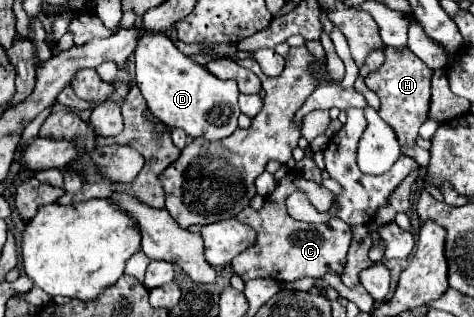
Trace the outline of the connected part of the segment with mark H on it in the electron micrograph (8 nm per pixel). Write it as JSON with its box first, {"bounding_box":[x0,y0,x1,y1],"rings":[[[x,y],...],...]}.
{"bounding_box":[366,48,432,146],"rings":[[[384,48],[384,64],[366,76],[366,86],[380,96],[380,118],[388,122],[396,136],[400,138],[400,146],[416,146],[418,128],[428,118],[430,106],[430,78],[432,70],[408,48]]]}

